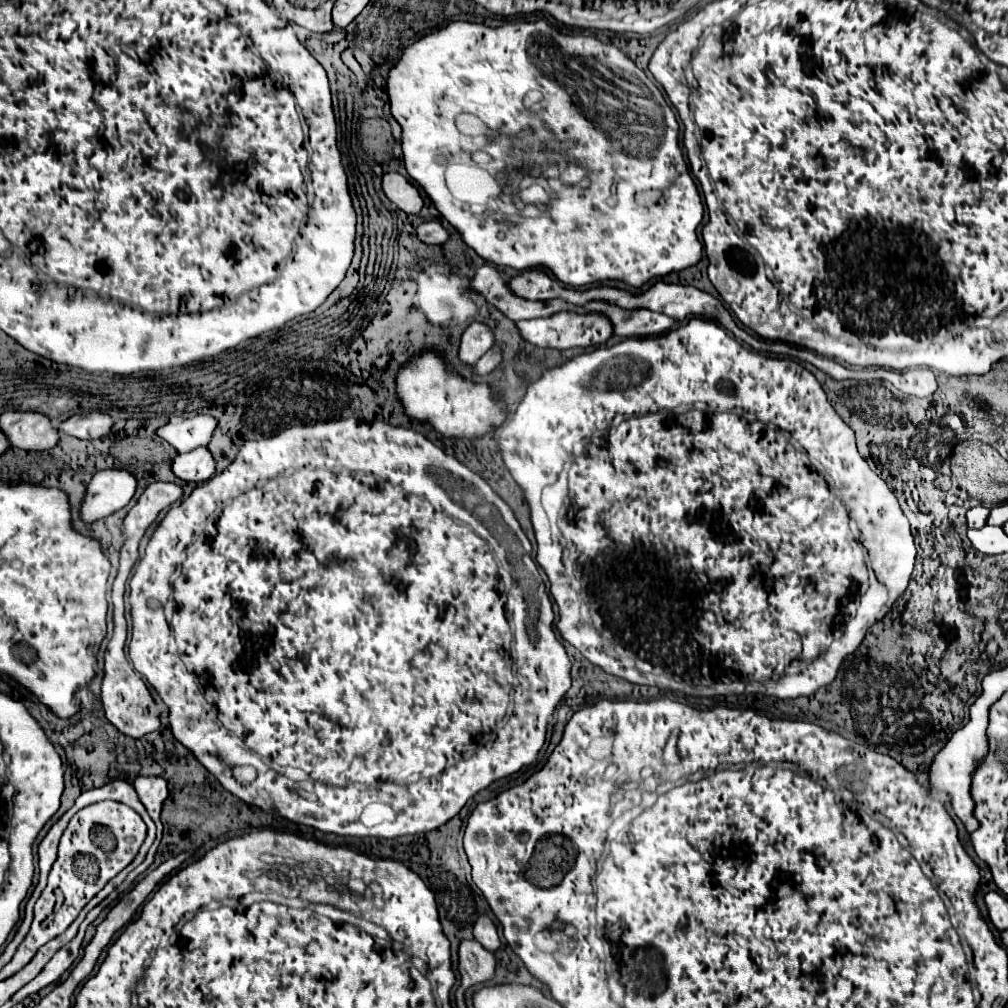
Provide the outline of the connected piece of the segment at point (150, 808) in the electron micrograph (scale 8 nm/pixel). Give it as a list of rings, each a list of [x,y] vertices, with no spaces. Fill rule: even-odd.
[[[135,777],[133,787],[141,799],[141,803],[147,807],[147,813],[151,815],[151,819],[157,823],[157,827],[161,827],[159,815],[161,815],[161,807],[163,801],[169,797],[169,789],[165,779],[161,777]]]

